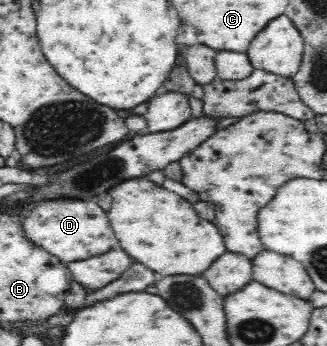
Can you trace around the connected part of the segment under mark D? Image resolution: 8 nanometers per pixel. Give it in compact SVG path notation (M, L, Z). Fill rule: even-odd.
M92 199L36 203L30 215L21 219L20 226L21 234L28 243L64 263L98 255L109 247L119 247L108 214Z

